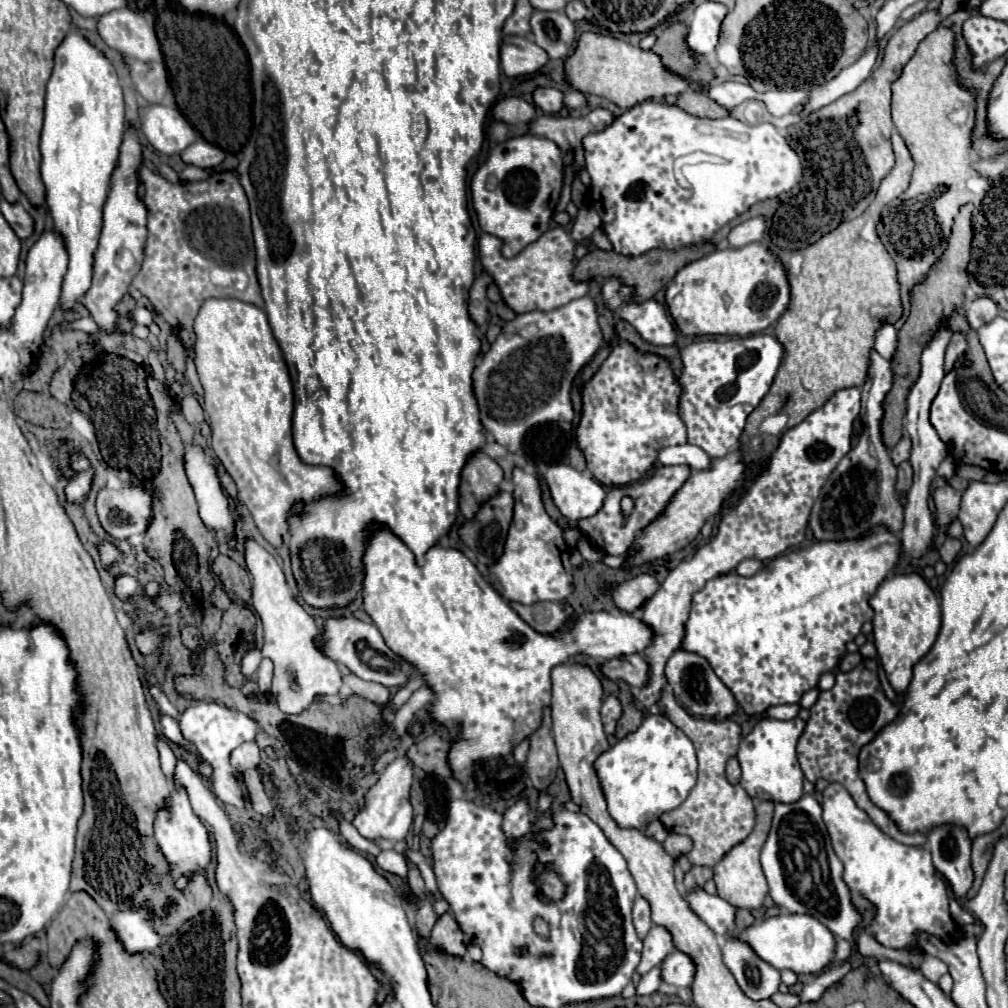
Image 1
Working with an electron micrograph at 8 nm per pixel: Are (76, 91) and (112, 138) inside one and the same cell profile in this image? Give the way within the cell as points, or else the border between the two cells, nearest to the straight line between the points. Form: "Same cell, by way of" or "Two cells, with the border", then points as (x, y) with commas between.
Same cell, by way of (88, 107), (108, 137)

